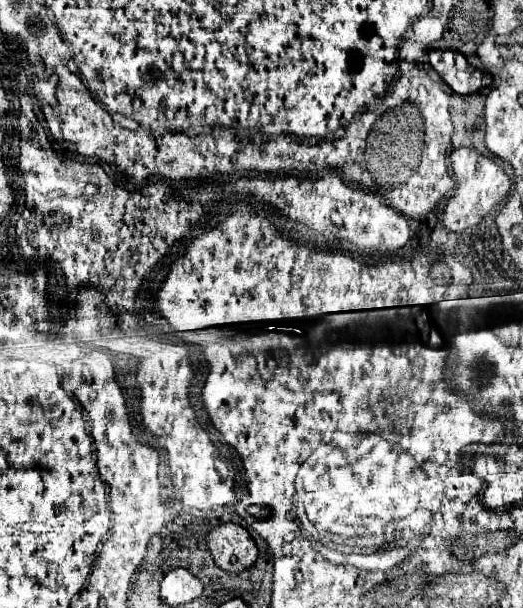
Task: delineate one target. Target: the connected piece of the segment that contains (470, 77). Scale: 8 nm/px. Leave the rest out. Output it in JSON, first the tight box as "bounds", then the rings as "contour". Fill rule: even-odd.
{"bounds":[431,51,483,95],"contour":[[[431,51],[431,65],[459,95],[469,95],[483,85],[481,71],[471,67],[459,51]]]}

